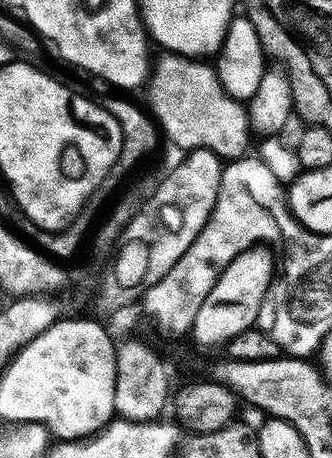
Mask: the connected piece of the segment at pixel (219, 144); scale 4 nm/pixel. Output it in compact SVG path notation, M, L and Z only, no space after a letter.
M164 54L157 59L146 86L152 103L151 115L159 131L183 150L205 148L221 158L243 157L249 150L254 129L248 122L248 109L220 84L215 67L200 58Z

